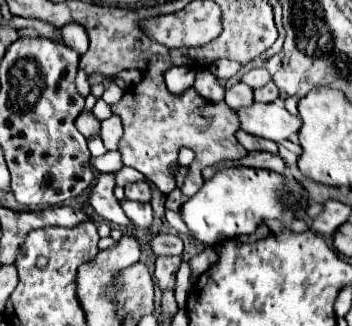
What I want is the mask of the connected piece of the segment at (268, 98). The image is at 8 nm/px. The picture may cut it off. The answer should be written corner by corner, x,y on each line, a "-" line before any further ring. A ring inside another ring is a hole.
270,81
268,85
264,85
260,89
254,89
254,99
262,101
262,103
272,103
272,101
278,99
278,87

